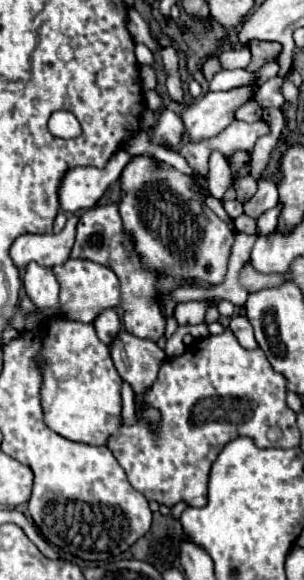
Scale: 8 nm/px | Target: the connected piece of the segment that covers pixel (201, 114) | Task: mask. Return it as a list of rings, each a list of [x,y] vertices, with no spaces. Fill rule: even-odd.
[[[242,85],[230,91],[208,91],[200,101],[182,111],[182,121],[192,141],[206,139],[234,121],[238,107],[254,99],[260,85]]]

